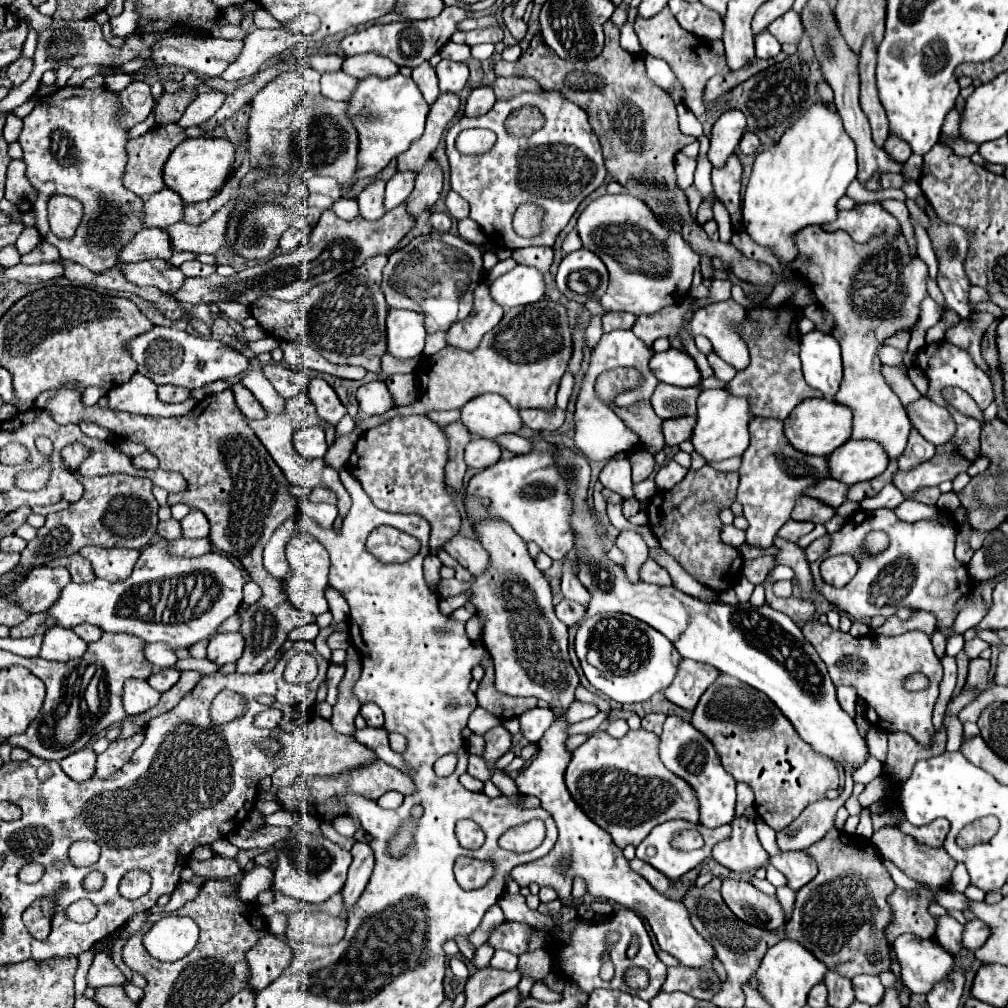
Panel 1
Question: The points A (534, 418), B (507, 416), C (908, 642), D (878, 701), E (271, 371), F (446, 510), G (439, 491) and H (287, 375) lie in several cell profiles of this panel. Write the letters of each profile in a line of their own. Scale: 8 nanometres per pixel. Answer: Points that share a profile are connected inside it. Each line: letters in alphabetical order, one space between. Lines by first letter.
A
B
C D
E H
F G

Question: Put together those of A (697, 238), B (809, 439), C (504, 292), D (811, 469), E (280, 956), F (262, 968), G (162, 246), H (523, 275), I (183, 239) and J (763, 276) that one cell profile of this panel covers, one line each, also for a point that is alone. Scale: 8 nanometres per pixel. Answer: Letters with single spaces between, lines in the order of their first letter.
A J
B
C H
D
E F
G
I

